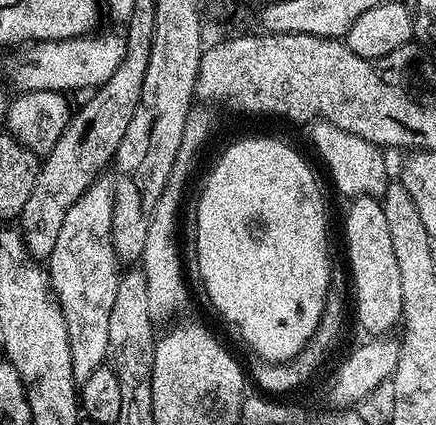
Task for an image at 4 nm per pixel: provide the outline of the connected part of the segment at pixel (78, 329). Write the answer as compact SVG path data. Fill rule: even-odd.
M101 175L85 188L71 211L67 211L67 219L63 219L63 228L59 230L59 239L55 239L55 247L47 255L49 282L63 311L63 319L67 319L67 335L73 352L73 378L78 383L85 381L95 367L106 364L109 356L107 326L111 320L111 307L115 303L115 287L119 287L119 262L111 239L112 214L113 182L108 176Z

